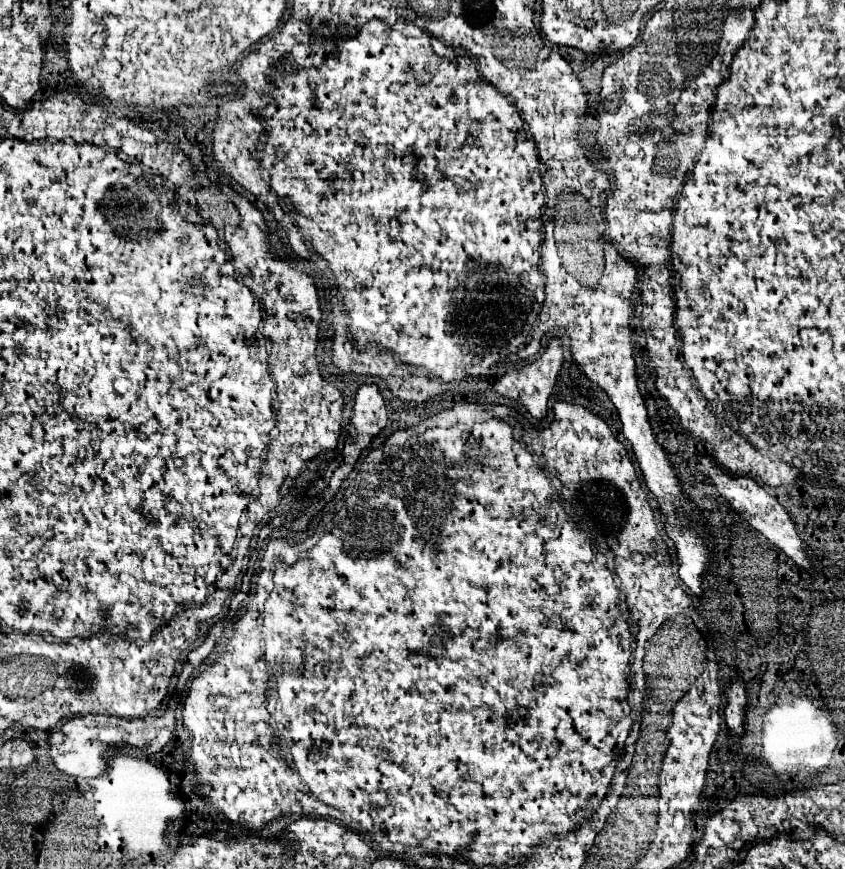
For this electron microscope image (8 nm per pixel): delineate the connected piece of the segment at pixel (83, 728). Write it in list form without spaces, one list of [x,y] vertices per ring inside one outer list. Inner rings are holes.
[[[93,715],[75,717],[67,721],[59,731],[51,733],[47,739],[47,755],[51,765],[59,769],[63,775],[71,777],[85,777],[95,779],[101,775],[101,741],[99,741],[99,727],[93,725]]]

